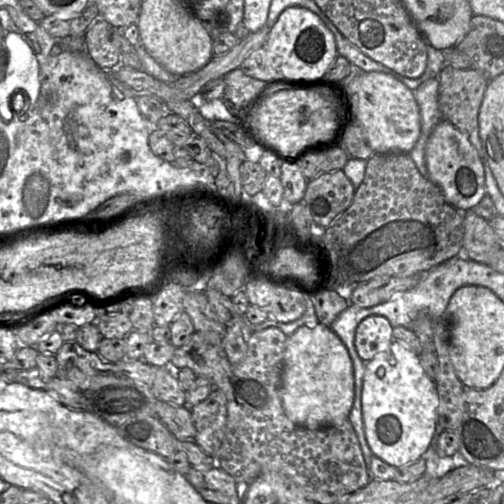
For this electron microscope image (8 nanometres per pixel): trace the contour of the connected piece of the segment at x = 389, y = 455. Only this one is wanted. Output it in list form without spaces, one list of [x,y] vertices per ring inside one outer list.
[[[393,340],[388,350],[365,363],[362,412],[367,443],[374,456],[396,468],[419,460],[433,445],[439,397],[419,355]]]

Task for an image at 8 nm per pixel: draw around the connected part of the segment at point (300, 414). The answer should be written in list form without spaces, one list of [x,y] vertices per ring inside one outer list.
[[[302,326],[287,338],[280,397],[286,416],[295,424],[320,429],[349,419],[355,398],[355,377],[348,349],[328,326]]]

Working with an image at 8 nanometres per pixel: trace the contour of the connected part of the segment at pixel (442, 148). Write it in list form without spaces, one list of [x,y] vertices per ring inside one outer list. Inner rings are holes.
[[[441,120],[433,129],[425,152],[429,180],[440,187],[446,200],[460,211],[478,205],[485,192],[485,172],[476,148],[452,123]]]

